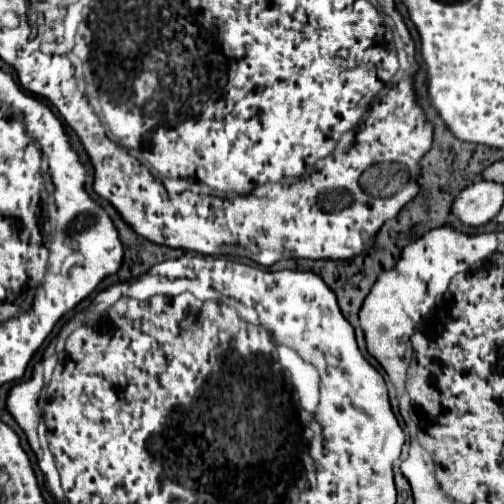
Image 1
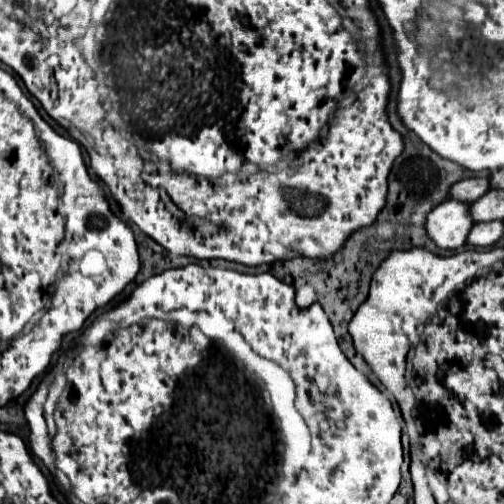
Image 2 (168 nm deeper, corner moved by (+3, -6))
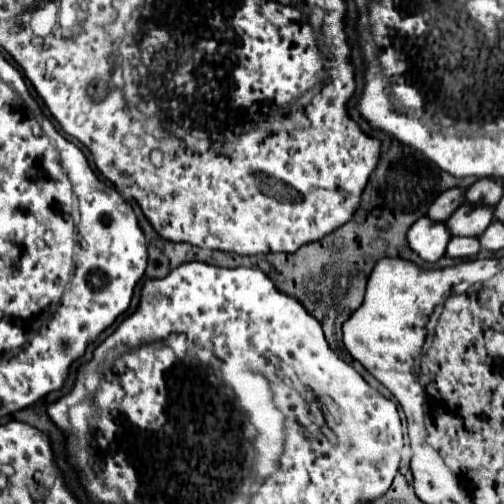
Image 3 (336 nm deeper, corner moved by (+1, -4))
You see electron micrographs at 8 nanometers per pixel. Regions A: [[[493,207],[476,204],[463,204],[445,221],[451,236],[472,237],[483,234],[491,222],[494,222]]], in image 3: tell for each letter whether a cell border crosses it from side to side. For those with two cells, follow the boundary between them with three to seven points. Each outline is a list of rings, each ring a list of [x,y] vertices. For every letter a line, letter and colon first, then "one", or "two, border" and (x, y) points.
A: one

